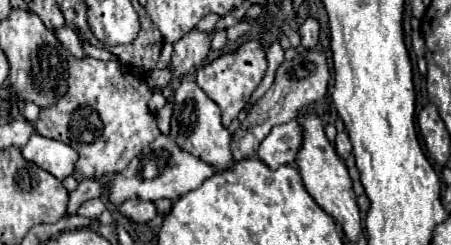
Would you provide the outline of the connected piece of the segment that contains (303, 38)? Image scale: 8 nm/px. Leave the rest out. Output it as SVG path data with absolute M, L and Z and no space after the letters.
M308 17L308 19L300 25L300 29L298 29L298 33L300 33L300 43L302 43L306 49L314 49L316 43L318 43L318 31L320 31L318 21L312 19L312 17Z

